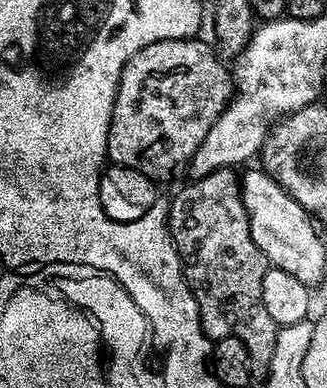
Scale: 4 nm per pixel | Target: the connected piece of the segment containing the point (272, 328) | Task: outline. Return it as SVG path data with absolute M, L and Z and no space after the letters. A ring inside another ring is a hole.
M227 168L189 184L175 196L174 203L169 203L168 225L186 280L199 305L203 332L211 340L228 336L244 340L255 371L266 372L275 351L279 326L268 314L261 296L268 263L260 248L256 248L256 240L252 240L239 175Z

